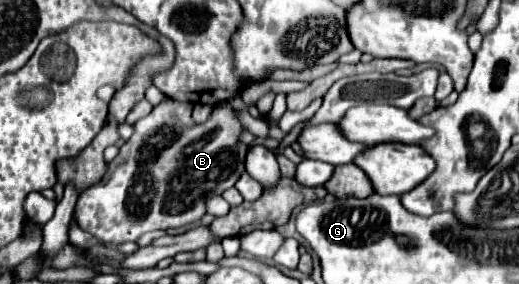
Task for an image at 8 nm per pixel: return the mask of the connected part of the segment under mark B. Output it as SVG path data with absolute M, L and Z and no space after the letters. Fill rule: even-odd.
M167 99L153 107L149 115L133 123L133 129L135 131L131 139L127 139L125 145L119 149L117 159L113 163L107 163L105 179L101 177L101 181L87 187L79 195L75 207L75 219L79 227L91 233L101 243L107 245L123 245L129 241L137 243L137 239L143 233L195 223L205 215L207 201L233 187L237 179L245 173L245 157L249 145L239 139L245 127L239 121L237 111L227 101L219 103L211 117L205 123L197 125L191 117L187 103Z

